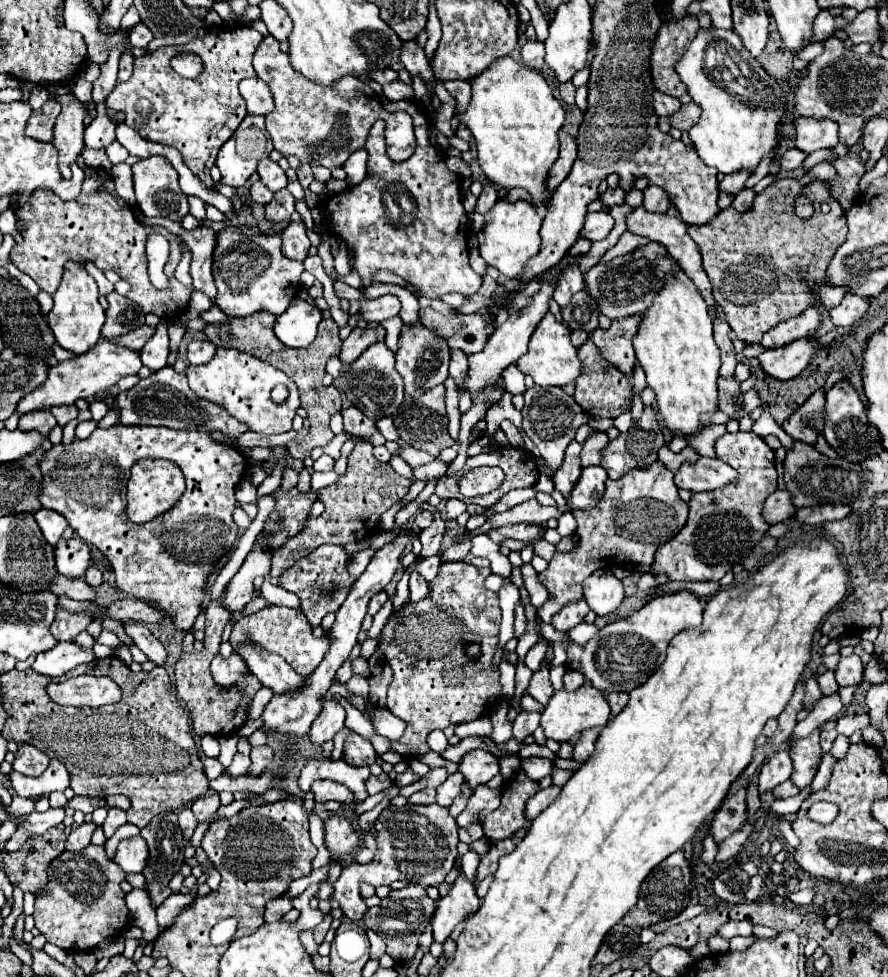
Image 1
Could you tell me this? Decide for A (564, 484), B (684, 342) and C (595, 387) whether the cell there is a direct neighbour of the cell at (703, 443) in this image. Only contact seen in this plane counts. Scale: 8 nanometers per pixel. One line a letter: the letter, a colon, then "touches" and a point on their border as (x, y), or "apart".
A: apart
B: touches (696, 432)
C: apart

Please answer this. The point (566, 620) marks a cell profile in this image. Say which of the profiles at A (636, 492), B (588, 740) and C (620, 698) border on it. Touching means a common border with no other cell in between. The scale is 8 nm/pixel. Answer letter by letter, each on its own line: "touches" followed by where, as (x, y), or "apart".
A: touches (564, 605)
B: apart
C: apart

